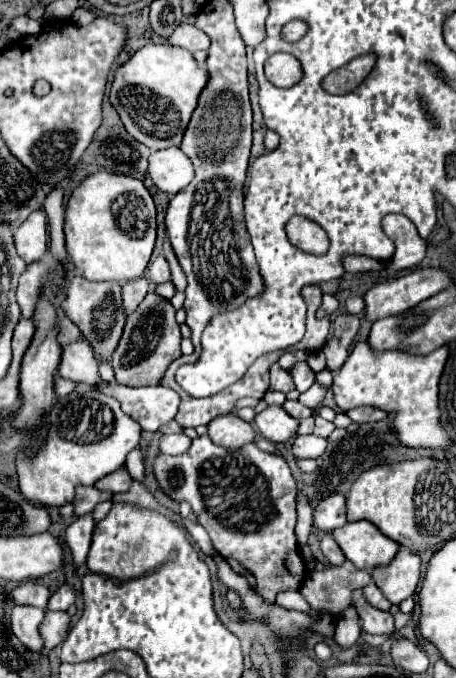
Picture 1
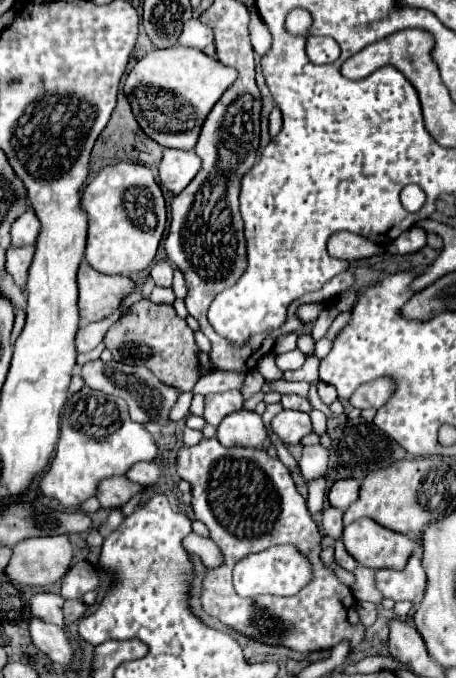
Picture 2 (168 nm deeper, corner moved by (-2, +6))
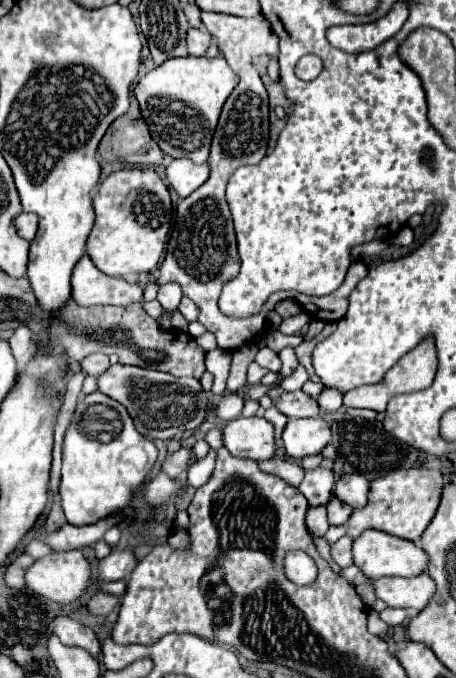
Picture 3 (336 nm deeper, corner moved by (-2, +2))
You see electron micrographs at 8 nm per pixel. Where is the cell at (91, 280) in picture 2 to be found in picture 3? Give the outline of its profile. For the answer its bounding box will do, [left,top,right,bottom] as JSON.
[71,254,143,306]

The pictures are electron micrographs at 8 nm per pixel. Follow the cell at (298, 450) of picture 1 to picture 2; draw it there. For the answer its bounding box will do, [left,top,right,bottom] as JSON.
[299,444,329,482]

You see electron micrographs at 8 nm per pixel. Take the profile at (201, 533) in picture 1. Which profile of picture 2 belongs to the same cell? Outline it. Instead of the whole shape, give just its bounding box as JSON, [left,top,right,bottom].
[39,386,157,508]

